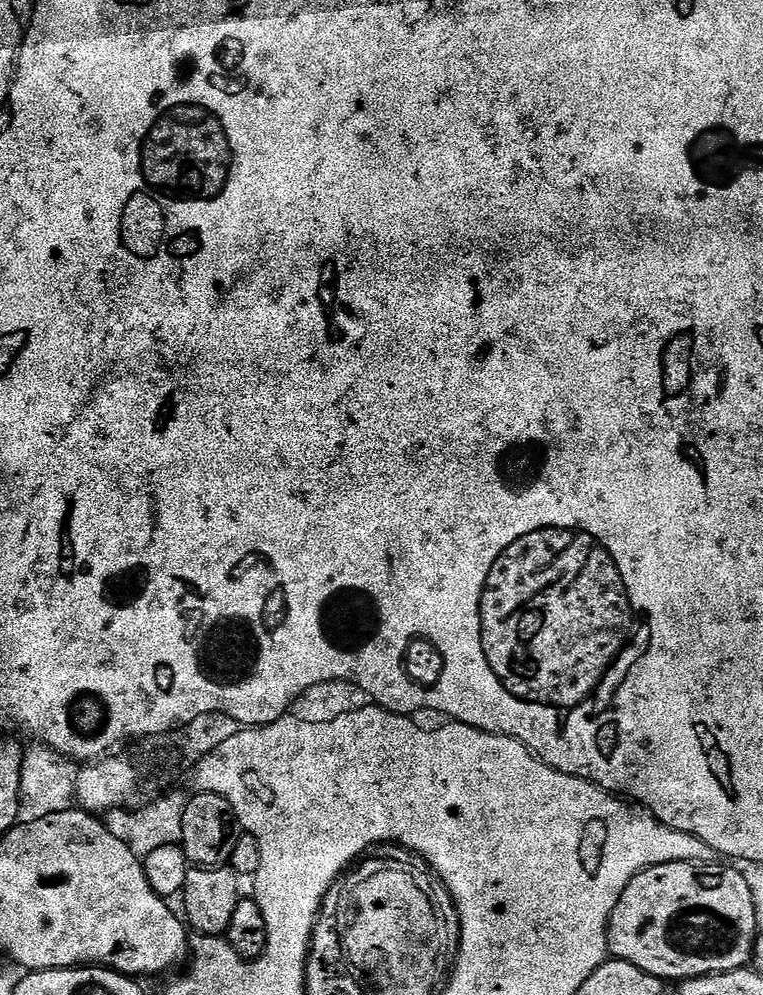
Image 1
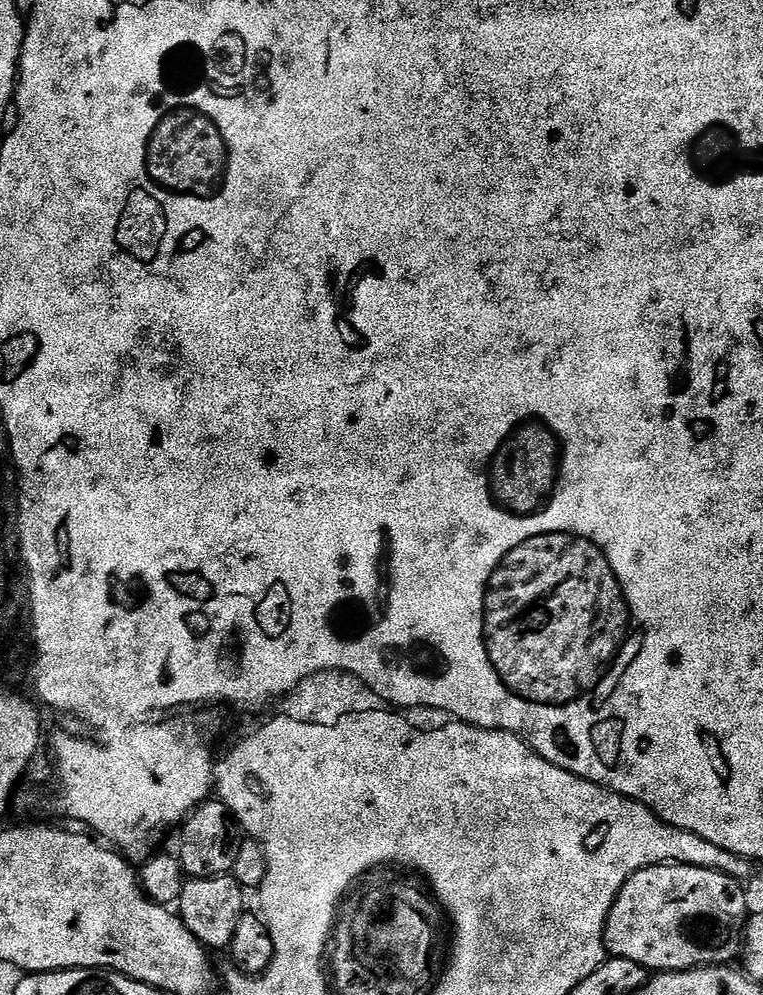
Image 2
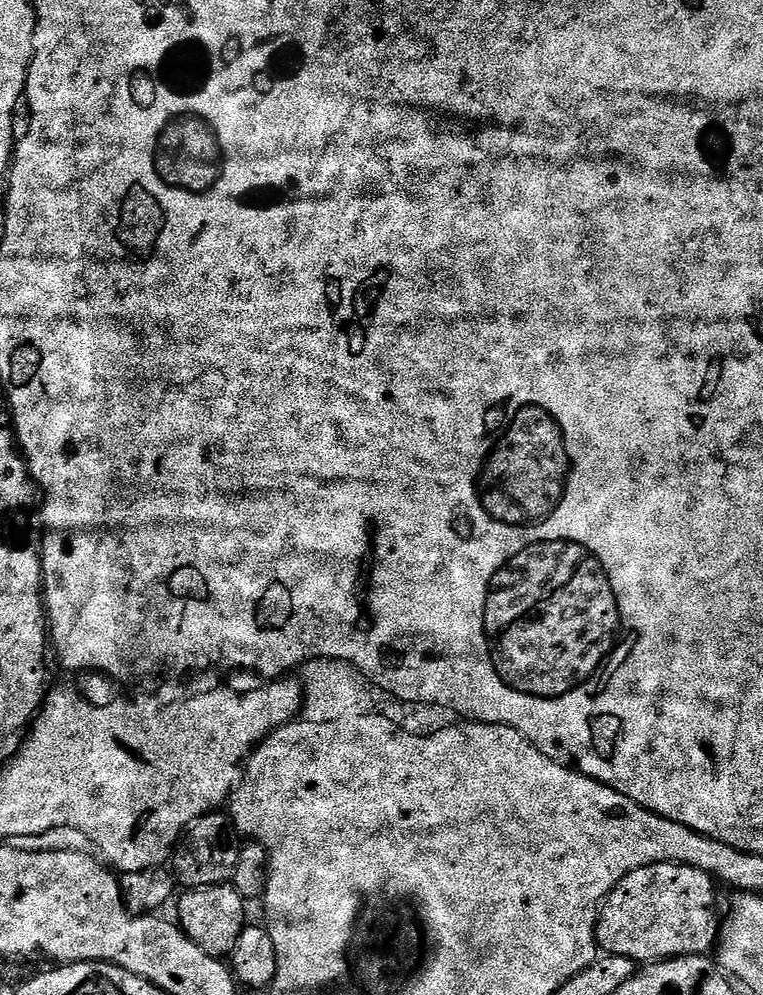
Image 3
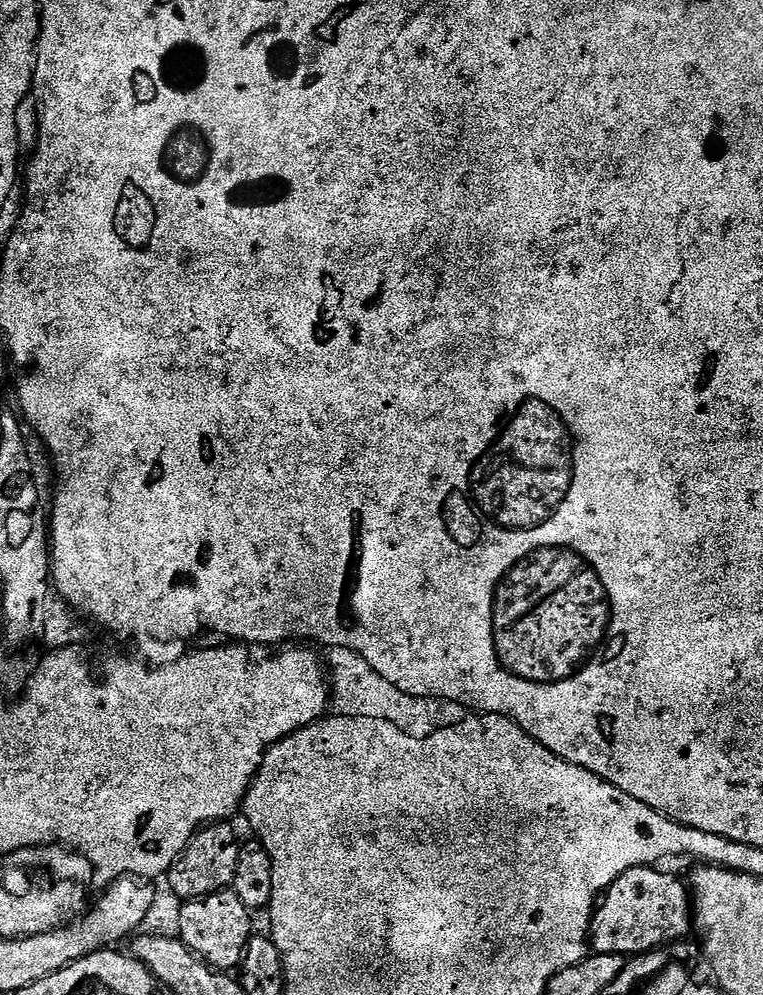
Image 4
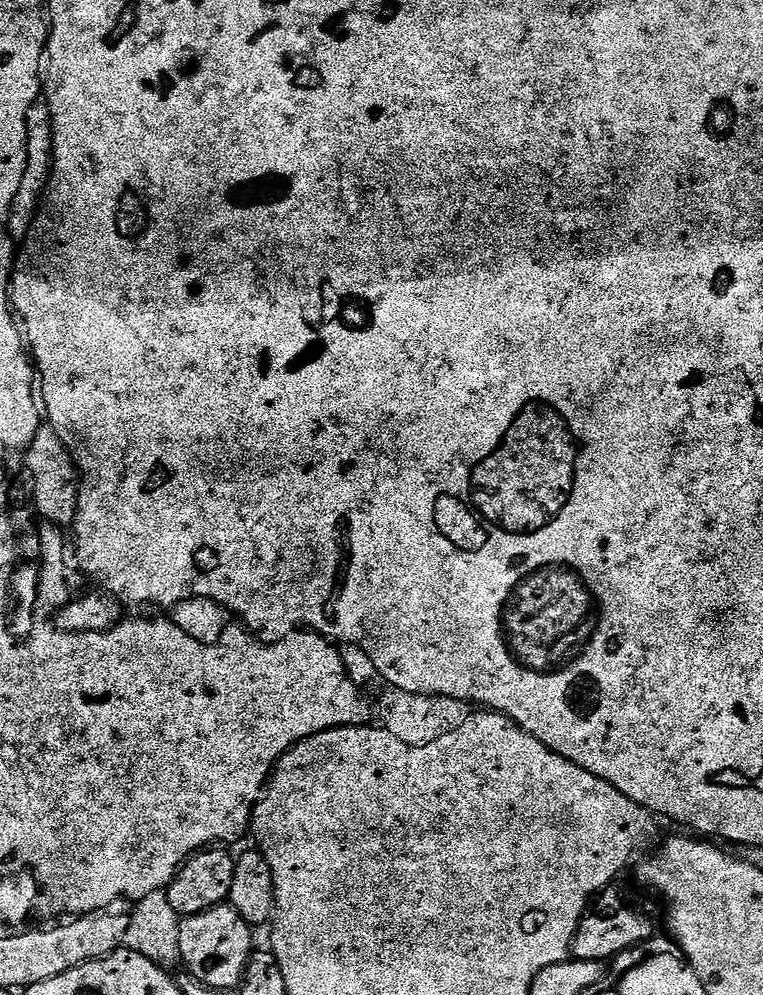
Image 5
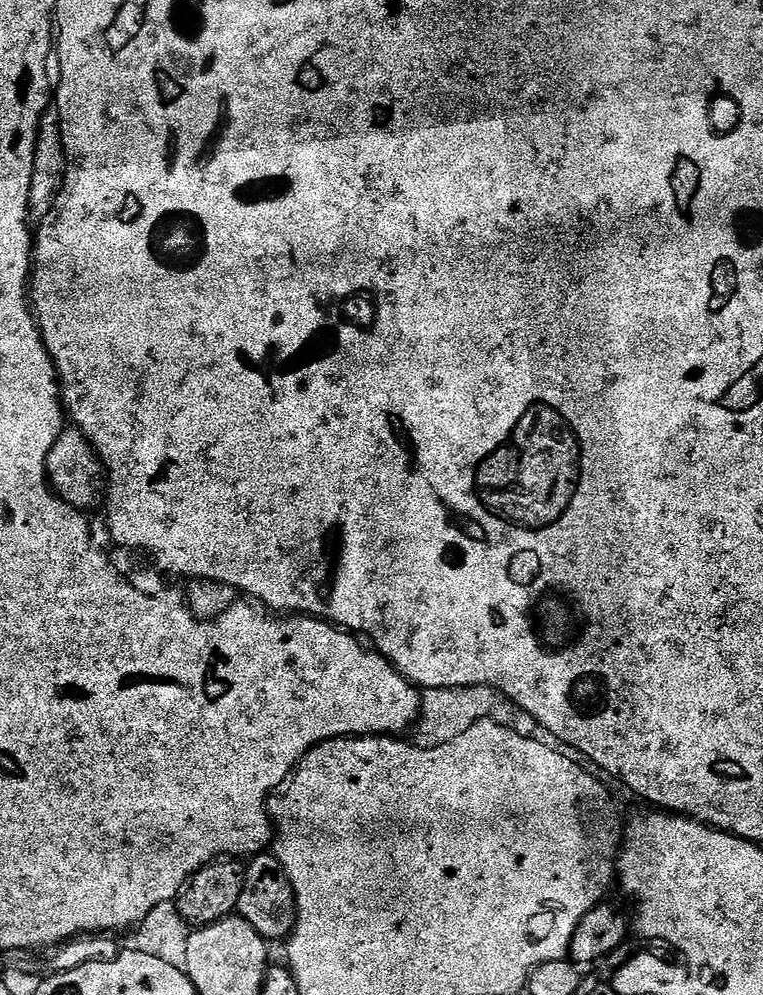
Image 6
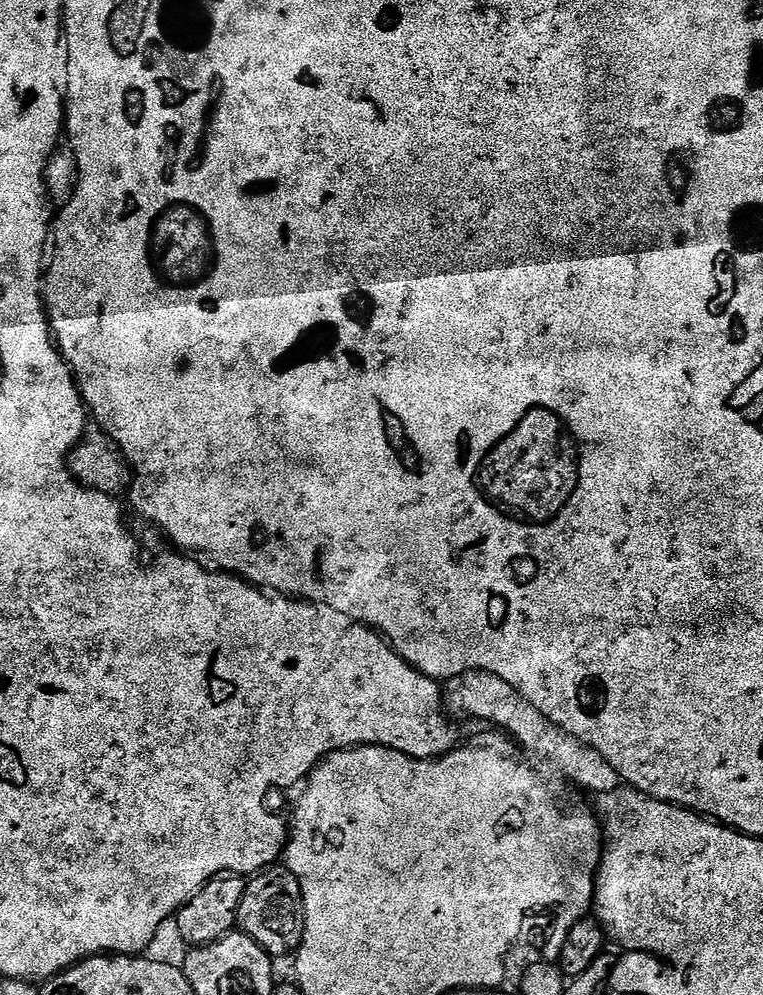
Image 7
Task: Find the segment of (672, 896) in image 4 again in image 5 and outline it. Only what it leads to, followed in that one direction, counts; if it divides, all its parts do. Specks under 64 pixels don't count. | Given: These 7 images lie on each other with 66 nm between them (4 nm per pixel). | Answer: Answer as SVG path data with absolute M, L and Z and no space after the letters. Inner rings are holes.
M609 886L605 888L603 892L599 893L595 903L589 907L572 943L572 956L575 957L575 959L608 962L616 957L619 952L625 952L627 948L636 948L657 935L656 924L652 921L651 914L643 912L622 889L616 887L617 886Z

